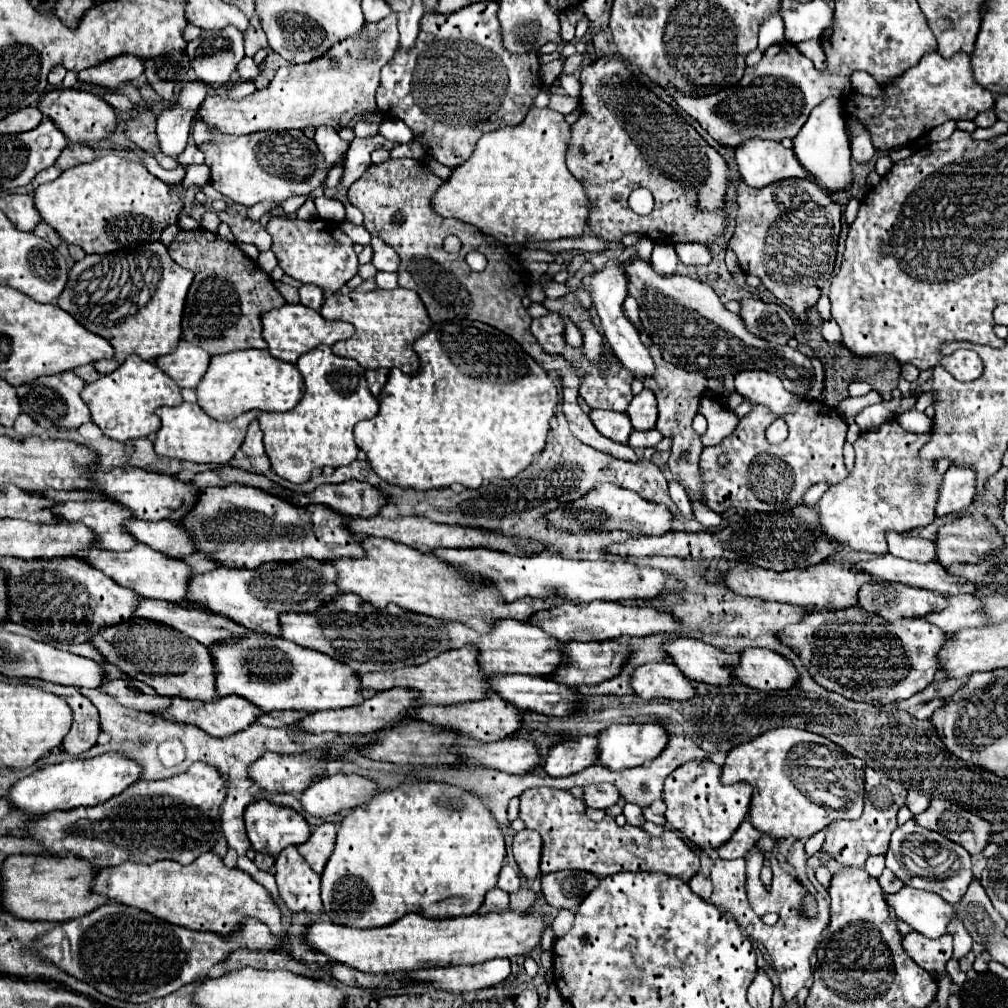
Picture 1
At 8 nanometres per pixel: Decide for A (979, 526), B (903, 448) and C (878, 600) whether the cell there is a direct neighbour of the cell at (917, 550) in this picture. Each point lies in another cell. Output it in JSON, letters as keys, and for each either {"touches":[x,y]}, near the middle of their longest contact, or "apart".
{"A":{"touches":[935,551]},"B":{"touches":[886,539]},"C":"apart"}

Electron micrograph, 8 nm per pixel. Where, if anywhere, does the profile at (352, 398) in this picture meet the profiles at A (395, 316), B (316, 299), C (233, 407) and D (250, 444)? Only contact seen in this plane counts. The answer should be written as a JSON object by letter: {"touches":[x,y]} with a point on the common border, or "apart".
{"A":{"touches":[348,358]},"B":"apart","C":{"touches":[298,401]},"D":{"touches":[263,435]}}

